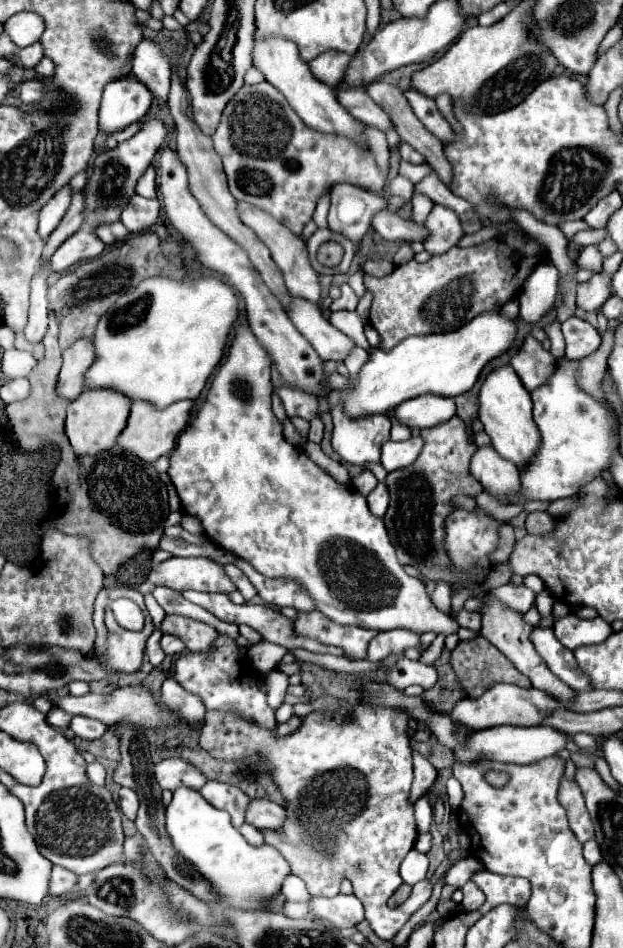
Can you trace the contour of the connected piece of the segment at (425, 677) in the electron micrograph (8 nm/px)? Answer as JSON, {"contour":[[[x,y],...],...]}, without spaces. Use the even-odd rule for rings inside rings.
{"contour":[[[400,657],[400,661],[388,671],[386,683],[396,687],[398,691],[404,691],[408,685],[420,685],[420,683],[422,683],[422,689],[432,689],[436,679],[438,679],[436,667]]]}

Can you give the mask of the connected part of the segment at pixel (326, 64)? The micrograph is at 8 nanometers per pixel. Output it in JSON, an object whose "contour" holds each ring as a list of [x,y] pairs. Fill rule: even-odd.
{"contour":[[[326,51],[320,57],[316,57],[314,61],[310,61],[310,69],[316,79],[320,79],[332,87],[344,79],[344,73],[346,73],[350,61],[352,61],[352,55],[348,55],[348,53]]]}

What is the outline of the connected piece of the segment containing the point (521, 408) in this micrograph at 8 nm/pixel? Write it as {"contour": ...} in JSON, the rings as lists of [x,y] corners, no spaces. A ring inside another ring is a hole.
{"contour":[[[500,367],[492,371],[482,389],[480,389],[480,415],[478,419],[484,423],[484,431],[492,439],[492,447],[498,451],[498,455],[506,461],[512,461],[516,467],[526,467],[534,453],[538,451],[540,433],[532,419],[532,399],[522,381],[518,381],[518,375],[510,367]]]}

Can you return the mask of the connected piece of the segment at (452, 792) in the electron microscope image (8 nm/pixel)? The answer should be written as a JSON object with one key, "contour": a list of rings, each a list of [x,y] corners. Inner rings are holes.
{"contour":[[[451,777],[446,783],[447,802],[452,810],[457,809],[463,799],[463,791],[460,783]]]}

